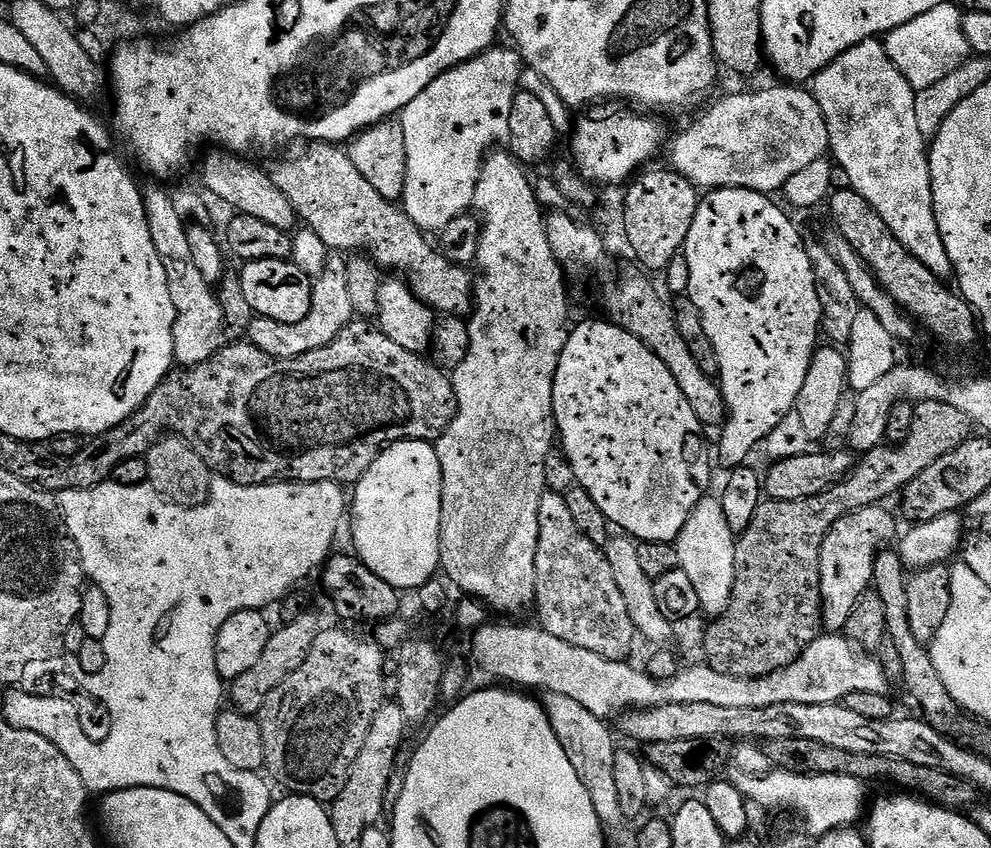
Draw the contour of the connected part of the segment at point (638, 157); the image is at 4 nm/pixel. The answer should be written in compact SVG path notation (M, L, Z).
M636 110L628 111L632 112L624 112L621 116L604 116L601 120L591 120L584 116L580 121L575 121L574 131L570 136L572 152L576 155L574 167L585 180L595 181L597 185L623 185L631 181L645 166L651 165L651 160L659 154L660 147L664 144L663 126L658 121L651 120L648 117L651 115L641 114Z

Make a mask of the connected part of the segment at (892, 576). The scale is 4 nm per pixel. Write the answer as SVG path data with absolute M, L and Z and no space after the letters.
M881 550L876 554L872 587L875 588L878 598L882 598L883 604L886 605L886 630L888 636L894 640L902 658L904 675L902 687L912 695L913 702L920 707L919 715L927 720L930 726L938 729L943 736L963 737L963 732L971 730L973 721L969 719L964 709L958 706L958 702L950 698L950 690L946 690L942 678L938 678L938 670L934 667L929 645L914 638L914 629L910 626L910 601L906 595L910 574L899 551L887 551Z

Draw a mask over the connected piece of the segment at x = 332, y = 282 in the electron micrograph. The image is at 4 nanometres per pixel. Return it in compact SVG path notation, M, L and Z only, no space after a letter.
M329 255L326 270L322 270L322 274L315 277L312 285L310 314L306 314L306 318L302 318L302 322L293 324L274 322L265 316L253 319L247 332L247 343L262 350L271 359L293 360L302 354L310 354L310 350L318 350L322 346L334 342L334 338L338 338L338 334L342 334L346 325L353 323L354 320L346 274L347 264L348 261L343 255Z

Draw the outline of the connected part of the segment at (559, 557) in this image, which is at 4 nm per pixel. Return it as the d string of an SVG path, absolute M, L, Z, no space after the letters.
M545 491L542 502L538 502L538 558L536 559L536 602L534 612L540 615L539 627L570 642L570 646L582 646L582 650L591 650L602 654L607 660L629 659L632 647L638 641L634 622L630 622L630 613L626 611L626 602L618 582L614 582L614 573L610 571L610 562L604 557L604 548L590 542L582 530L574 523L570 510L566 507L566 498L558 492Z

